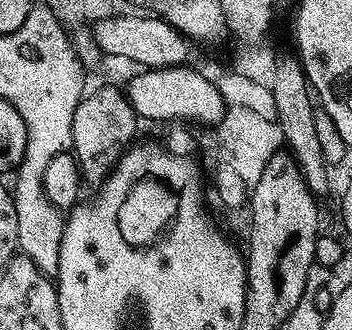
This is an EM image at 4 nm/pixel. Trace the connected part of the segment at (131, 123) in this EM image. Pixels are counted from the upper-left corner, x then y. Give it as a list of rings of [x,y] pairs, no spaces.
[[[103,86],[82,97],[72,121],[71,148],[86,185],[97,188],[108,178],[125,149],[134,141],[137,124],[139,117],[120,87]]]

